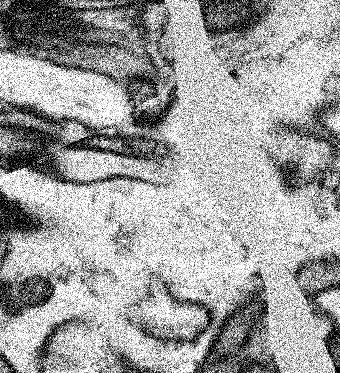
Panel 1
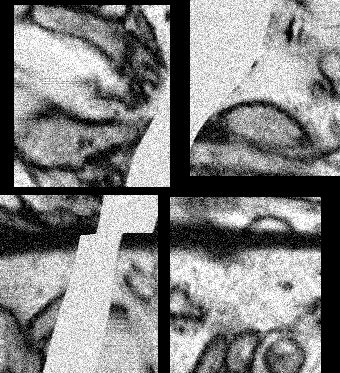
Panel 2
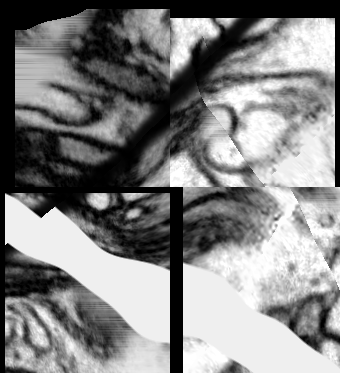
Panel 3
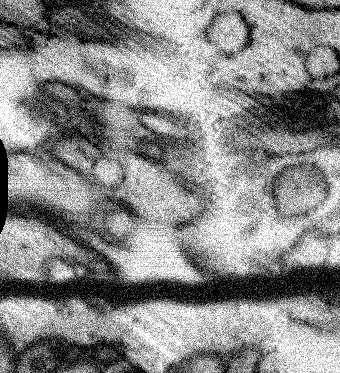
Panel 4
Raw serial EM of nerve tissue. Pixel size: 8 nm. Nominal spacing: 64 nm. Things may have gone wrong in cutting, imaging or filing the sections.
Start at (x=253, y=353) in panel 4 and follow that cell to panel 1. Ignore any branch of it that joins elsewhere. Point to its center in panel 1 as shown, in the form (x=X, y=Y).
(x=264, y=343)

